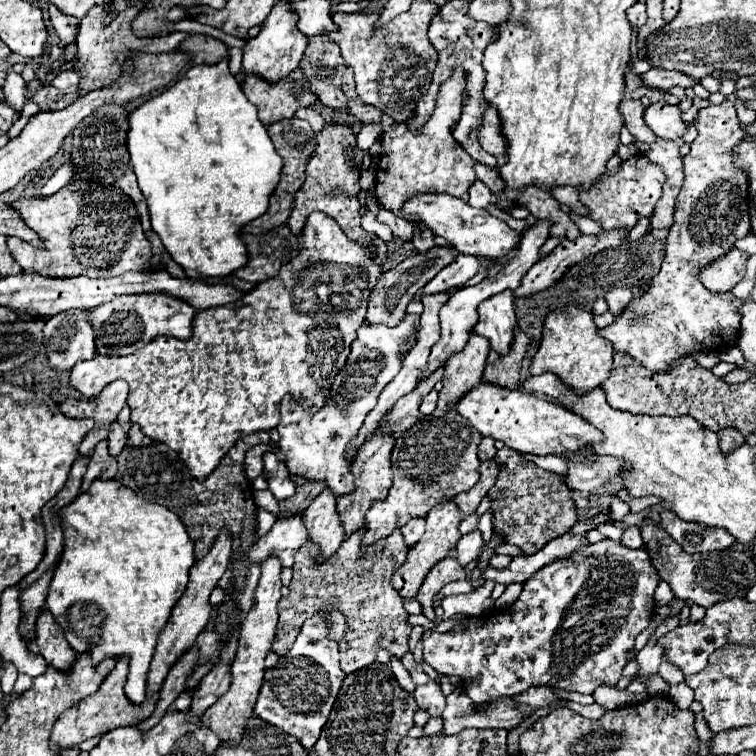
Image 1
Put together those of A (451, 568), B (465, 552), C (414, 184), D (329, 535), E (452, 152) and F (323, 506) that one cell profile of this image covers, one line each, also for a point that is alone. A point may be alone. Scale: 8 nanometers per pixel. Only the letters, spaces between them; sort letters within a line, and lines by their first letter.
A
B
C E
D F

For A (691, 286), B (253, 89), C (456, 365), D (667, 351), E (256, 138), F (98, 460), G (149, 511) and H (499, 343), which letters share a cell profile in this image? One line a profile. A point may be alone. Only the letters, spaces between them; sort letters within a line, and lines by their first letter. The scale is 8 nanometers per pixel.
A D
B
C
E
F
G
H

